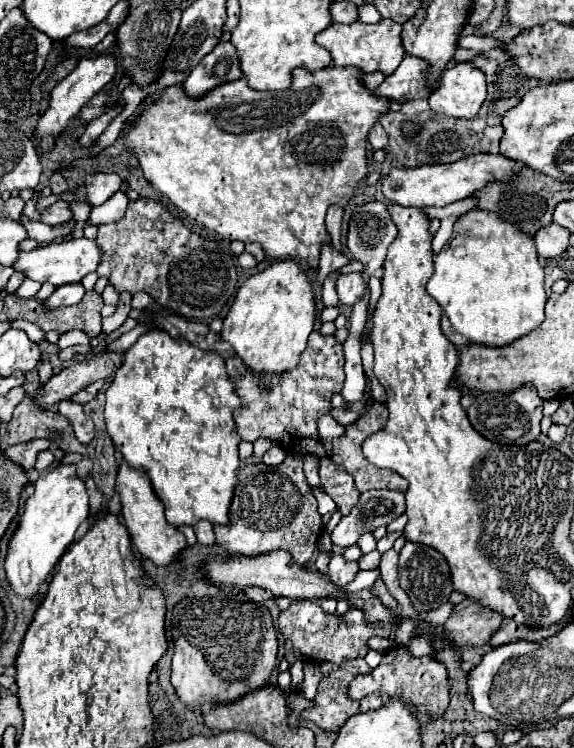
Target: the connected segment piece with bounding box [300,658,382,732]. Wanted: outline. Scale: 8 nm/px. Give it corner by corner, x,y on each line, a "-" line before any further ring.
354,658
354,660
348,660
346,664
342,666
336,666
336,664
330,664
330,662
322,662
322,680
320,680
320,686
318,686
318,692
316,692
316,706
312,710
304,710
300,714
302,720
308,720
312,724
316,724
318,728
326,730
326,732
338,732
338,728
354,714
360,714
360,712
368,712
368,710
378,710
382,706
382,698
380,696
366,696
362,700
352,700
348,696
348,686
350,682
360,676
360,674
368,674
370,672
370,666
366,664
364,658

